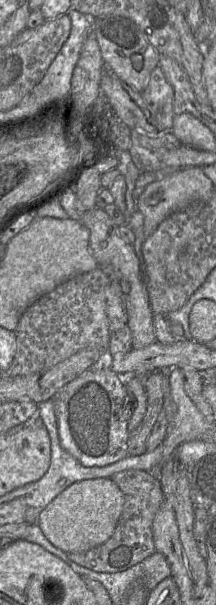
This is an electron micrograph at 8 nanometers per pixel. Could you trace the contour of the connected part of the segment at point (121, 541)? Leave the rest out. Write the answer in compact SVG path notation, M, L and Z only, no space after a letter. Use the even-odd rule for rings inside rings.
M127 470L116 473L110 478L124 495L122 512L113 535L102 545L88 551L68 553L71 561L100 573L125 571L155 553L152 524L165 500L160 480L150 472Z

